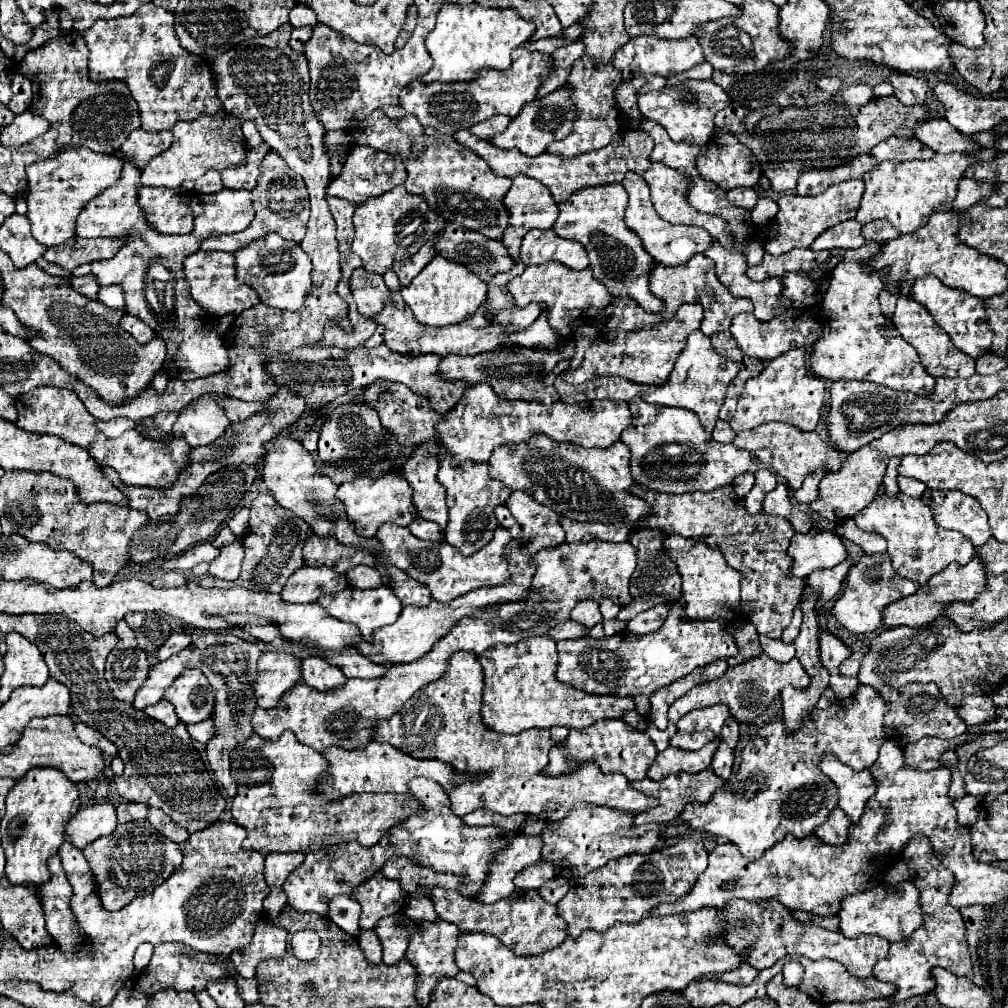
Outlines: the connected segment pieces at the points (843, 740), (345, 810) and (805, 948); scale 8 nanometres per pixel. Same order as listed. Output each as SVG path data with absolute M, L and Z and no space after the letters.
M858 687L852 697L837 701L824 711L816 709L810 725L798 729L792 739L786 737L782 719L772 721L744 747L738 773L714 793L712 801L688 803L674 825L688 823L692 829L722 835L736 843L750 861L762 857L770 845L782 841L788 833L798 839L808 837L838 807L838 789L822 773L822 759L834 755L858 771L870 767L878 757L878 749L888 741L884 737L884 715L890 705L874 687Z
M290 731L282 733L278 741L266 741L254 733L232 753L230 763L232 777L238 785L238 793L232 801L232 819L248 833L242 845L262 855L274 851L318 851L320 843L340 845L356 841L362 847L372 847L390 827L420 809L420 801L410 793L352 793L328 801L318 791L320 775L330 769L328 761L322 753L302 745Z
M730 901L730 905L726 905L722 911L722 917L730 917L730 929L726 929L726 941L730 941L730 945L750 945L750 957L748 957L748 963L752 967L756 967L758 971L764 969L764 967L772 967L778 959L786 957L786 955L804 955L808 959L814 959L814 961L820 961L820 959L834 959L838 963L842 963L846 967L846 971L850 971L854 977L872 977L872 969L876 965L878 959L886 957L888 953L888 947L890 943L882 937L876 937L876 935L860 935L860 937L844 937L840 931L828 931L828 929L822 929L822 927L816 927L816 925L806 925L806 923L800 923L792 917L792 913L780 903L780 901Z

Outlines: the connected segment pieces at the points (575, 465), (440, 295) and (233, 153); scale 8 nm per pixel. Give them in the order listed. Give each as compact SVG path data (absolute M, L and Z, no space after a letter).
M534 437L534 441L522 445L500 445L492 451L490 459L490 477L502 481L512 491L524 491L534 495L540 487L546 489L546 505L554 509L562 517L570 517L574 521L590 521L590 523L604 523L616 527L628 527L630 531L642 527L648 521L652 509L642 497L634 497L630 487L636 485L636 479L630 471L630 449L618 441L608 449L584 449L570 443L556 443L550 437Z
M436 255L414 279L408 287L402 287L402 299L412 309L414 317L422 325L450 325L460 323L474 315L482 301L486 301L486 283L480 281L470 269L460 263L454 263L442 255Z
M218 109L214 115L200 115L194 121L178 121L172 133L172 145L142 169L142 185L180 187L182 181L198 179L210 169L222 173L224 169L246 165L248 147L242 133L242 119L224 109Z

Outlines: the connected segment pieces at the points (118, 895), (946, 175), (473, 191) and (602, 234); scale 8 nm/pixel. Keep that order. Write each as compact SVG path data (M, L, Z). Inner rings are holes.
M134 821L118 825L114 833L90 843L84 849L84 857L100 883L102 907L118 911L134 897L152 893L158 885L162 885L162 881L166 881L166 877L170 877L170 873L180 865L182 851L148 821Z
M976 149L972 153L948 153L940 155L934 153L928 161L882 161L874 171L866 173L864 195L856 219L866 225L872 219L888 219L902 235L916 231L918 227L926 225L932 213L950 211L958 181L962 179L964 171L976 161L992 161L996 155L1004 151L992 149Z
M374 111L354 125L352 137L356 145L398 155L408 171L404 183L406 189L414 195L426 197L430 209L436 209L436 213L440 213L446 221L458 223L470 231L478 231L488 239L502 237L510 221L504 195L508 193L512 179L494 175L482 157L460 145L452 135L422 127L414 115L394 121L386 117L384 111Z
M610 183L600 187L584 187L576 191L568 201L558 203L560 215L554 223L554 231L560 237L580 241L590 257L590 267L594 277L618 299L634 299L644 311L662 315L664 301L650 291L650 271L654 259L644 249L642 239L630 231L624 223L624 213L628 207L628 193L622 183Z

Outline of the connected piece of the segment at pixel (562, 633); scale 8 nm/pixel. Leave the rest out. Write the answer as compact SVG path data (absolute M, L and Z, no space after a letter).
M566 621L566 623L556 625L554 629L550 629L548 635L554 641L562 641L562 639L580 639L580 637L586 635L586 631L588 631L586 625L578 625L576 621Z

